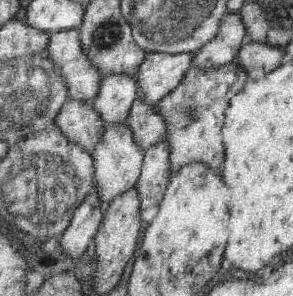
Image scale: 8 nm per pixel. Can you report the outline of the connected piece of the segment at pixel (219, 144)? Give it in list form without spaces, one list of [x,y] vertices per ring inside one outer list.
[[[234,62],[228,65],[199,69],[195,65],[171,94],[159,103],[159,112],[167,119],[167,135],[171,147],[171,170],[177,173],[189,163],[203,161],[215,173],[222,173],[227,159],[226,144],[221,132],[226,123],[230,101],[247,85],[250,76]]]

